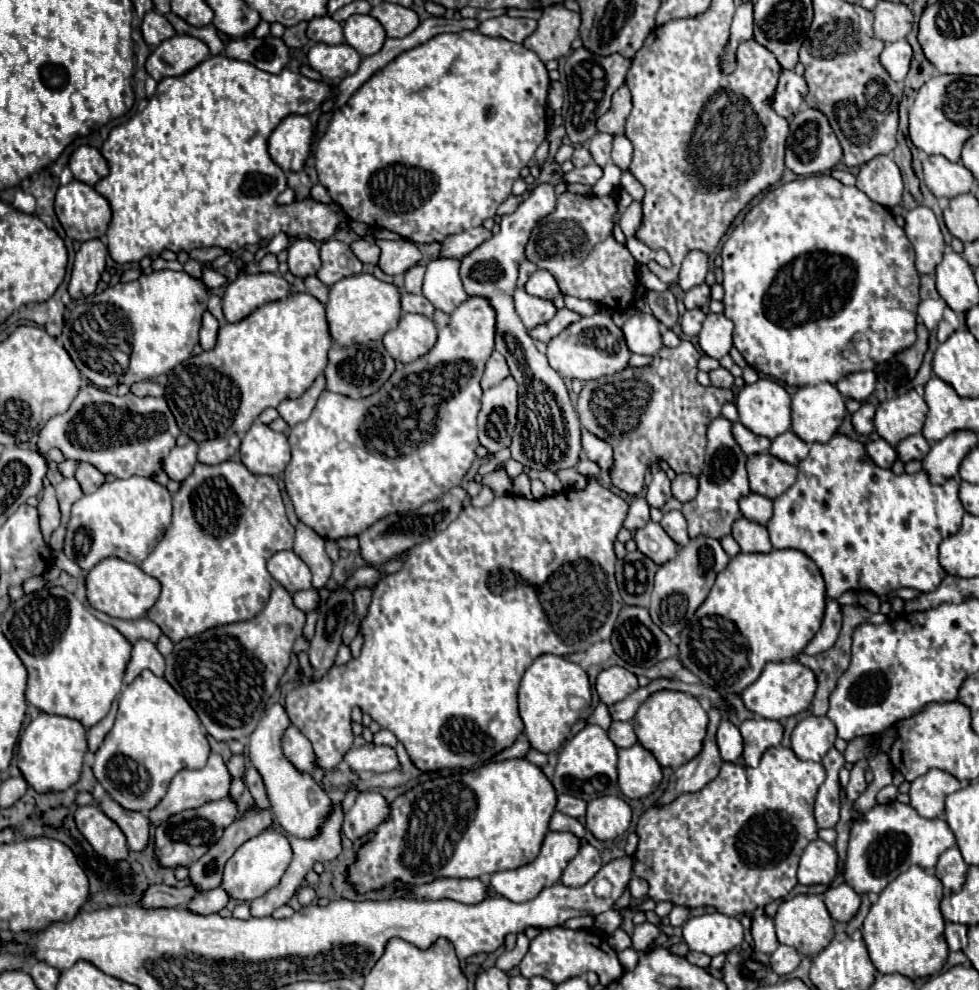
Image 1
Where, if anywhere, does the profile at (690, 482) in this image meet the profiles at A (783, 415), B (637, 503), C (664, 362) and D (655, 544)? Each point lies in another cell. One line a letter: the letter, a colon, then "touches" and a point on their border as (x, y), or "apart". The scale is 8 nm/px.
A: apart
B: apart
C: touches (688, 473)
D: apart

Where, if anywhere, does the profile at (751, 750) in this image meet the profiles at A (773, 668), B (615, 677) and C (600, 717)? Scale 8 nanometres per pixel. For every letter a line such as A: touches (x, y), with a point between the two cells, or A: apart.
A: touches (769, 718)
B: apart
C: apart

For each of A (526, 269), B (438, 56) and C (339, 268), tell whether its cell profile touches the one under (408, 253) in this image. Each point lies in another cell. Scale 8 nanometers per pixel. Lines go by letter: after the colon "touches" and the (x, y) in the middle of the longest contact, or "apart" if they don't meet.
A: apart
B: touches (408, 239)
C: apart

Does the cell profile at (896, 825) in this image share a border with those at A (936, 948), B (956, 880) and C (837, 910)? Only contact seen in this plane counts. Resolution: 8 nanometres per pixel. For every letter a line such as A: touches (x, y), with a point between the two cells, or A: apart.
A: touches (905, 871)
B: touches (940, 855)
C: touches (852, 888)

